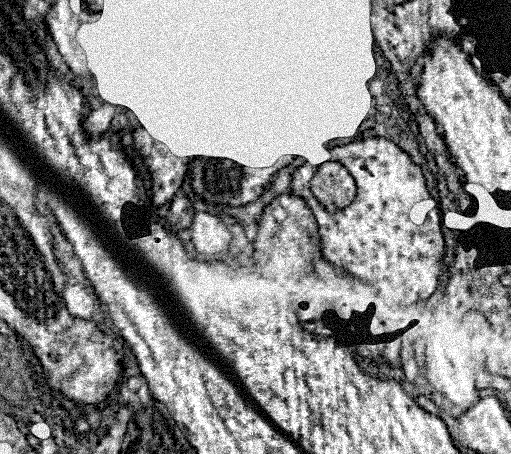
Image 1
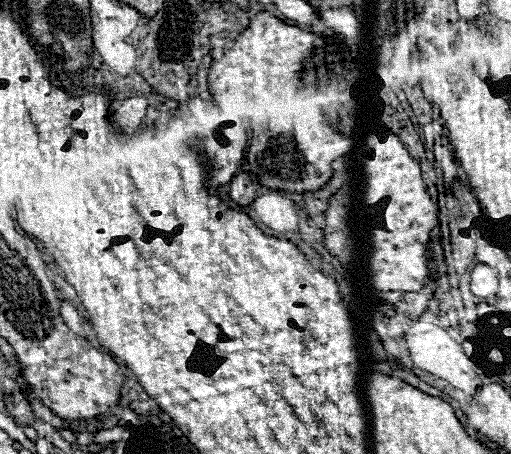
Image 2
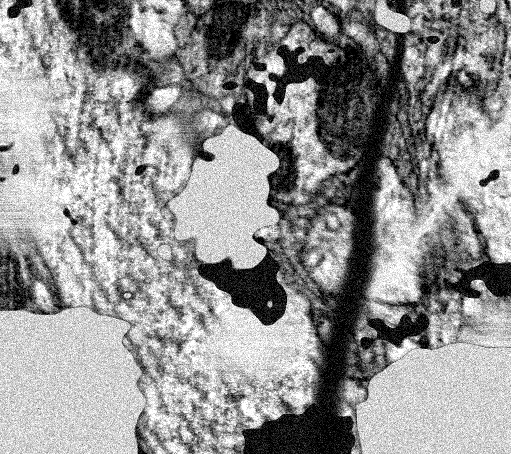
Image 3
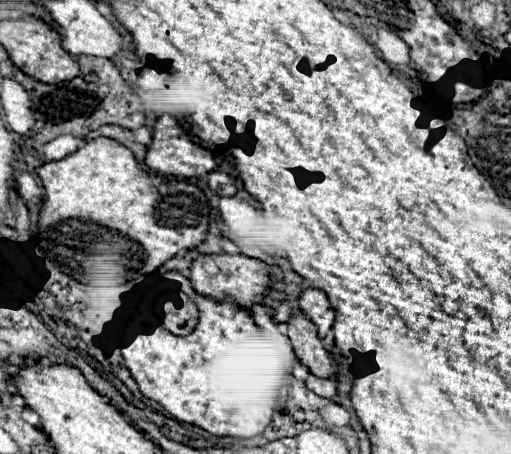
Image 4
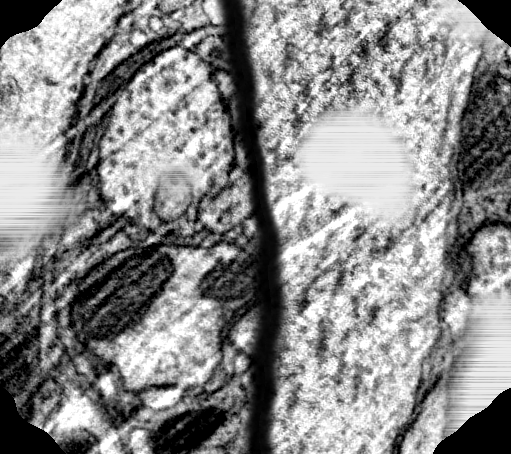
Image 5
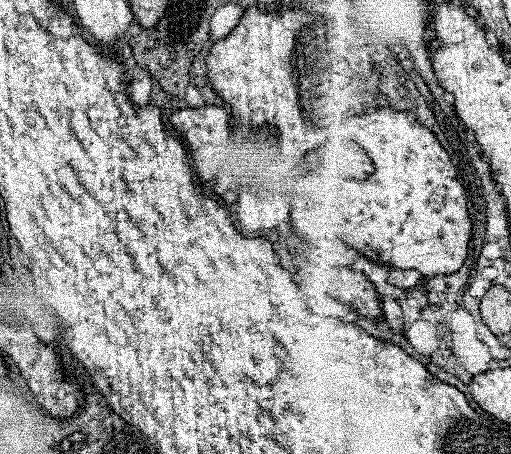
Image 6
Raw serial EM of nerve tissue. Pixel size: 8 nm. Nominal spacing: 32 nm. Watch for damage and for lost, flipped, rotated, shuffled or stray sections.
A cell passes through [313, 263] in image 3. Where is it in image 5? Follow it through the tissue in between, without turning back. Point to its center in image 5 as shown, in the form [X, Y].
[228, 207]

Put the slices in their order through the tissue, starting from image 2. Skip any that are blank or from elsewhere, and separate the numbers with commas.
2, 3, 1, 4, 5, 6

